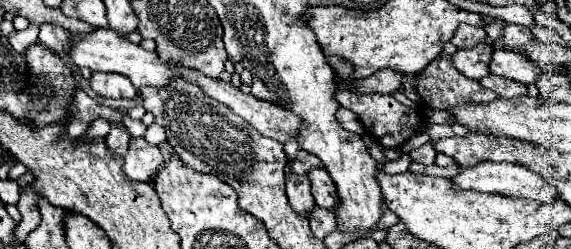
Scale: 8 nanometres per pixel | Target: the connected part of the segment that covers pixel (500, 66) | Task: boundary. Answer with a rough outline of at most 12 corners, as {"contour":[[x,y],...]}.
{"contour":[[494,50],[490,72],[536,84],[546,70],[520,52]]}

